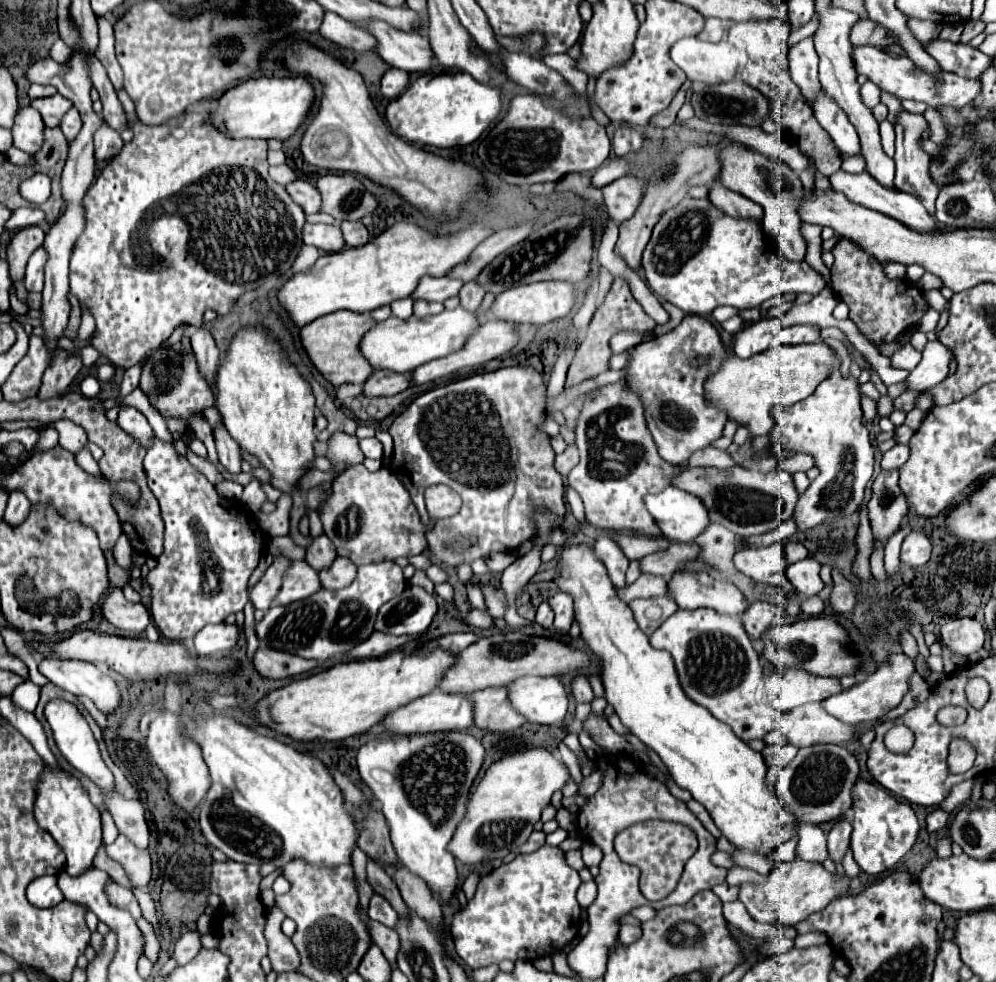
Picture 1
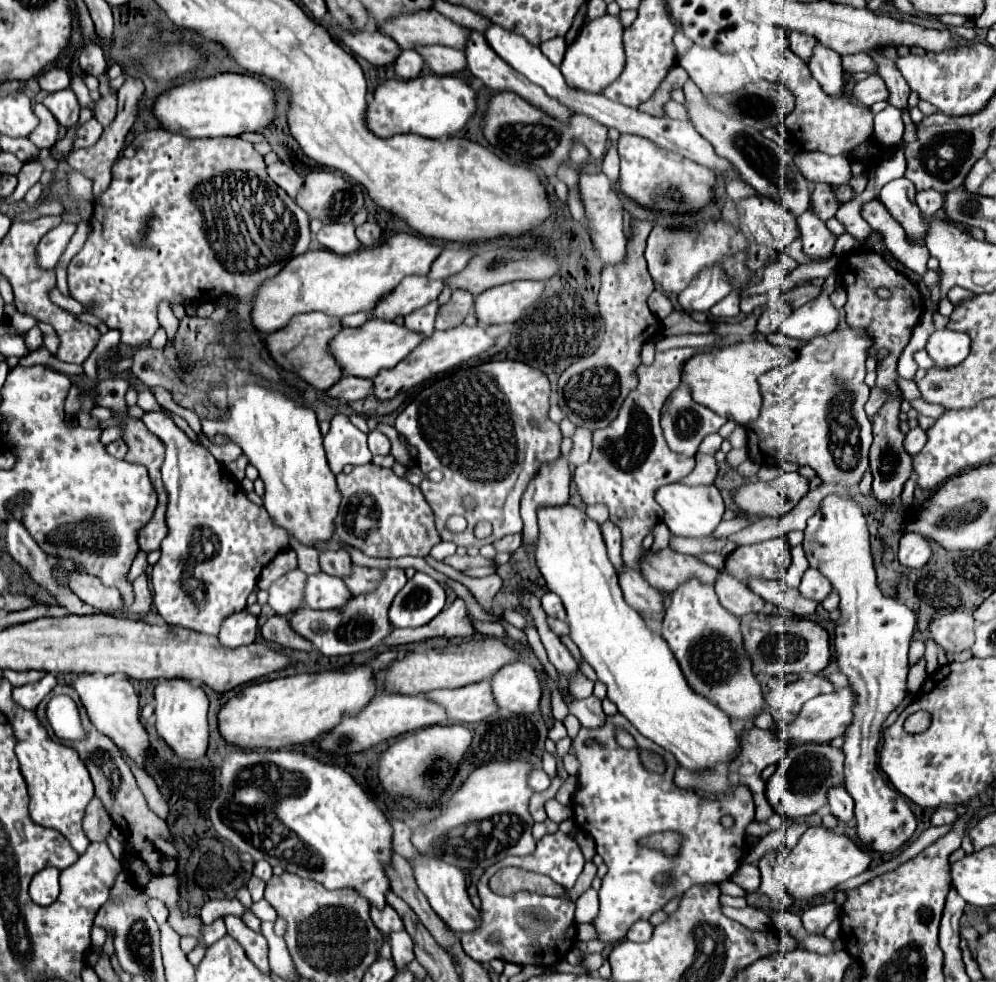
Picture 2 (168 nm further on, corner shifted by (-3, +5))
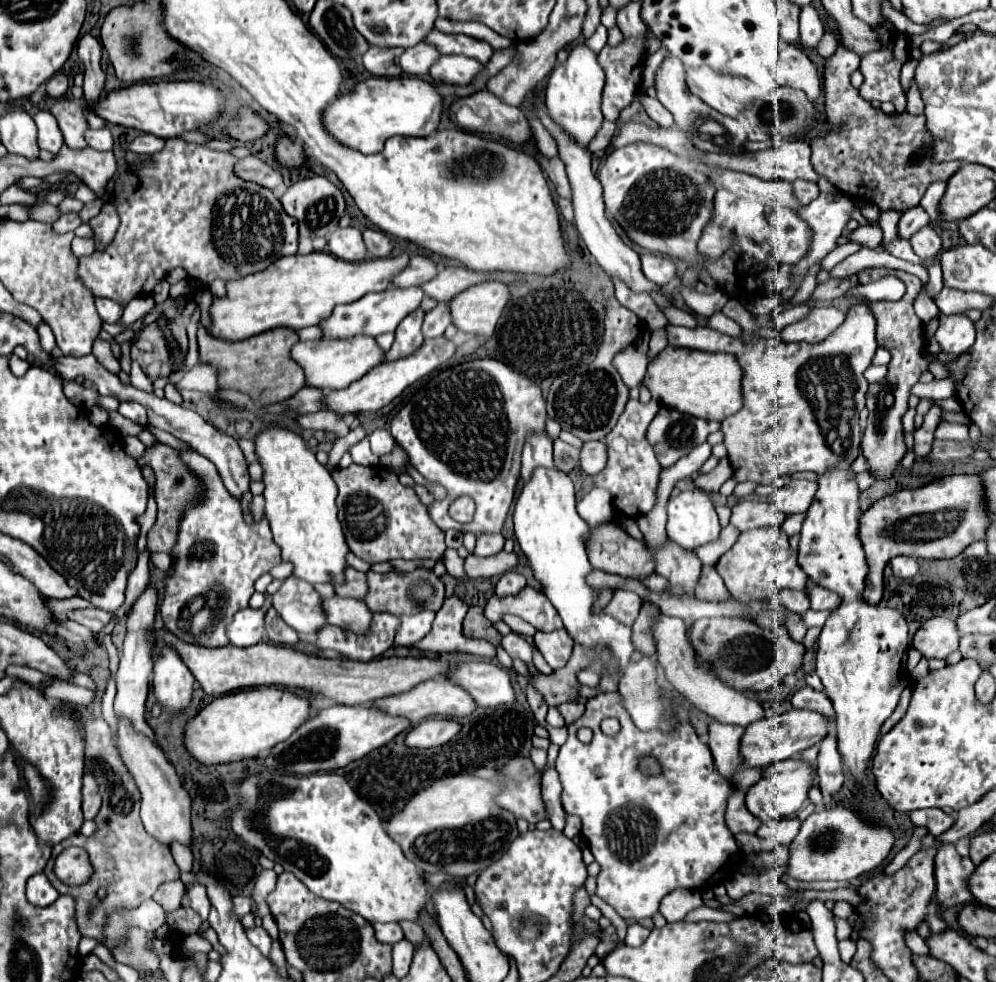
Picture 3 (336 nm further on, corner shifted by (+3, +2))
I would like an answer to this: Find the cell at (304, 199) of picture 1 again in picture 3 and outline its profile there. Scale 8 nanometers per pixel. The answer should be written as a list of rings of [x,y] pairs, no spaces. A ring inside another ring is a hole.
[[[247,156],[243,158],[237,166],[235,172],[243,178],[243,180],[251,180],[259,186],[265,188],[277,188],[279,184],[283,184],[283,176],[281,172],[277,172],[275,168],[271,168],[267,162],[259,160],[257,156]]]

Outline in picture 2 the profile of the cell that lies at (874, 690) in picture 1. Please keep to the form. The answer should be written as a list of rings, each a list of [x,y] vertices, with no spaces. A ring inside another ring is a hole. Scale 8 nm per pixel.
[[[845,687],[841,691],[833,691],[829,695],[817,695],[813,699],[809,699],[801,711],[795,715],[795,719],[791,723],[785,723],[779,731],[779,739],[785,745],[795,743],[829,743],[831,739],[843,735],[843,729],[847,729],[847,725],[851,723],[851,691]]]

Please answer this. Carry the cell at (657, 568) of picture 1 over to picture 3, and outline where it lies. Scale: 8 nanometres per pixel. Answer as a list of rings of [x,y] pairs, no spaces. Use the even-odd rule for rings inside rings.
[[[741,500],[739,504],[733,506],[733,514],[731,514],[731,524],[739,532],[763,528],[763,526],[781,526],[783,522],[785,522],[785,514],[775,512],[769,504],[753,502],[753,500]]]

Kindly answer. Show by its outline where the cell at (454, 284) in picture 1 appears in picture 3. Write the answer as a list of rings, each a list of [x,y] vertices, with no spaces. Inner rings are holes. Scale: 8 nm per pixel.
[[[387,288],[385,292],[369,292],[353,304],[343,304],[333,310],[333,314],[321,322],[323,338],[353,338],[357,334],[379,336],[385,332],[395,332],[399,322],[413,312],[423,300],[421,288]]]

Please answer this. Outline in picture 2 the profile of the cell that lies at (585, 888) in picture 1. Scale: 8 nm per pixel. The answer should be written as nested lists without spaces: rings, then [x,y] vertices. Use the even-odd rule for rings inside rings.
[[[589,889],[575,901],[575,921],[577,923],[591,923],[593,917],[599,913],[599,901],[597,891]]]

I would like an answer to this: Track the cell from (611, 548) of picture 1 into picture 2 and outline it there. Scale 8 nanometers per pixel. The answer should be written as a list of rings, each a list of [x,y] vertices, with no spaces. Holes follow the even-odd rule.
[[[623,569],[619,577],[619,585],[623,589],[625,601],[639,611],[647,621],[661,623],[665,615],[663,607],[663,593],[659,589],[653,589],[637,569]]]

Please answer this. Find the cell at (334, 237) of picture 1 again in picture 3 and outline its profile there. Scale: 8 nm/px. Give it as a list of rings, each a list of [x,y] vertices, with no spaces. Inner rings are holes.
[[[349,226],[349,228],[337,228],[329,240],[327,240],[327,252],[349,262],[363,260],[367,250],[361,238],[361,230]]]

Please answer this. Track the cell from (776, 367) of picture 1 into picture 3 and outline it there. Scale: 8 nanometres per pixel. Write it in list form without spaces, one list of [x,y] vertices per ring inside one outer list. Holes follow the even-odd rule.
[[[665,348],[651,364],[645,376],[645,382],[653,394],[659,396],[661,404],[669,408],[679,408],[685,414],[697,418],[709,418],[723,422],[727,416],[739,412],[743,404],[741,394],[741,380],[743,368],[733,354],[719,354],[719,352],[703,352],[693,348]]]

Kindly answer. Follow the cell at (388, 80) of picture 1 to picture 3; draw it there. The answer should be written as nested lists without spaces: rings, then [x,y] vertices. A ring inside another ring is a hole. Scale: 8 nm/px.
[[[419,42],[411,48],[405,48],[401,58],[399,58],[399,66],[405,74],[413,74],[413,76],[423,76],[427,74],[429,66],[439,58],[439,52],[425,42]]]

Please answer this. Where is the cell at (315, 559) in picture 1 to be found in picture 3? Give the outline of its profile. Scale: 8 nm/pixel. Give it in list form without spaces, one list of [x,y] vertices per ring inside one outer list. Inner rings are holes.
[[[347,566],[343,570],[345,574],[345,580],[343,584],[333,584],[335,586],[335,592],[339,596],[347,596],[347,598],[363,598],[365,596],[365,590],[367,590],[367,580],[365,580],[365,572],[359,572],[351,566]]]

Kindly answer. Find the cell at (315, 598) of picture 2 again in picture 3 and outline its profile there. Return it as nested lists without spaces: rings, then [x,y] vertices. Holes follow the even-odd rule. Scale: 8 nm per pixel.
[[[333,596],[329,600],[323,600],[321,606],[327,622],[333,626],[353,630],[353,632],[365,632],[369,628],[371,610],[365,606],[363,600]]]

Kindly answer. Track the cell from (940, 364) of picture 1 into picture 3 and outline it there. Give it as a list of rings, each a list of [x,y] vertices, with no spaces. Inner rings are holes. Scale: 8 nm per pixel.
[[[963,314],[941,316],[941,324],[935,332],[935,340],[945,354],[963,354],[975,342],[975,326]]]

